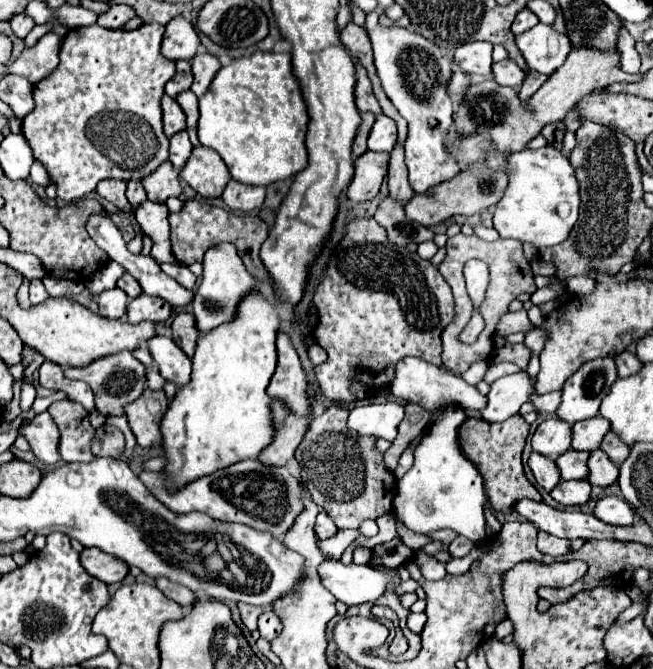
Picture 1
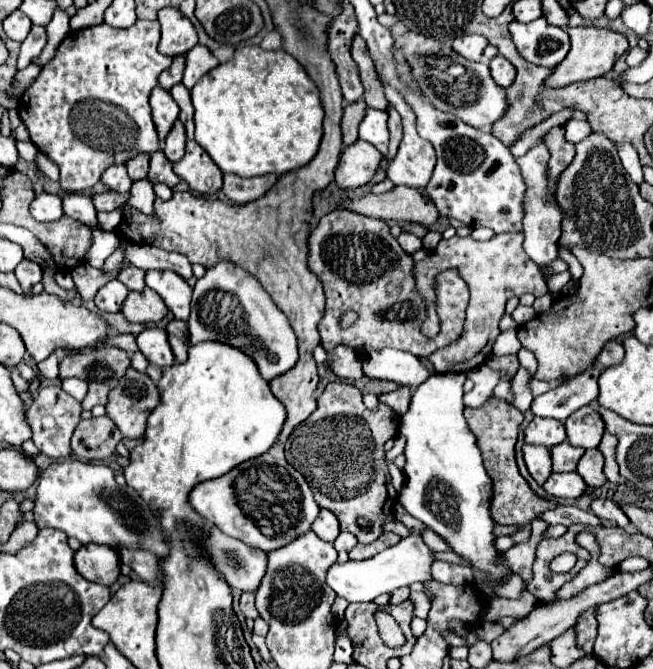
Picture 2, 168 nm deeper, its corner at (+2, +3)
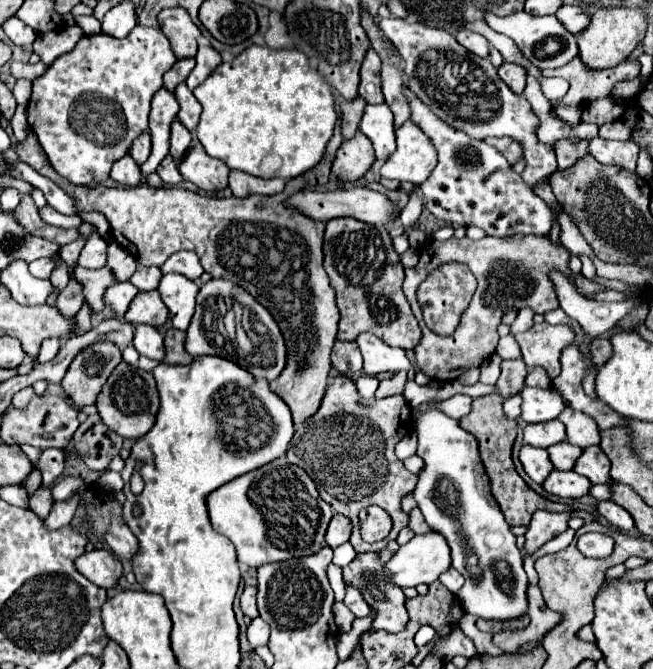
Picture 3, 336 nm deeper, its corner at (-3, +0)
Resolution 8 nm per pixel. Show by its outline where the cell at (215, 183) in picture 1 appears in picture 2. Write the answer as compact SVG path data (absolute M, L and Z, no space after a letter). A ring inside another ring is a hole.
M195 140L193 144L187 144L185 156L173 164L173 170L199 194L215 194L223 186L223 172Z

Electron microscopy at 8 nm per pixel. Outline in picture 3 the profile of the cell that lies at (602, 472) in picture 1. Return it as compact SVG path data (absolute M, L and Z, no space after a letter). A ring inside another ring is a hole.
M586 447L578 457L574 471L588 477L590 483L610 483L610 461L600 447Z

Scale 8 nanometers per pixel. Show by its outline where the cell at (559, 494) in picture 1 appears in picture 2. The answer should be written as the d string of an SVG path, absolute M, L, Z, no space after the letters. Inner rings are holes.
M569 472L569 474L551 474L549 480L543 484L543 488L555 498L575 500L583 496L583 492L587 490L587 484L577 472Z

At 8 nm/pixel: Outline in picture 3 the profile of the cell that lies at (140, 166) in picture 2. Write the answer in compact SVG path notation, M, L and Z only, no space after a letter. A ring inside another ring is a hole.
M142 133L138 135L138 139L134 139L132 147L130 147L130 155L134 155L136 163L144 163L150 155L150 133Z

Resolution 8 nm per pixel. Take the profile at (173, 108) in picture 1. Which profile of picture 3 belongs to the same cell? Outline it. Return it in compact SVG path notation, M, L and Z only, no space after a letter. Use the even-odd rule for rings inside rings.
M164 87L154 95L152 99L152 111L148 117L148 129L152 135L152 153L142 163L142 181L146 181L146 175L154 173L160 161L168 155L168 139L170 139L170 123L176 119L178 113L178 101L174 93L166 91Z

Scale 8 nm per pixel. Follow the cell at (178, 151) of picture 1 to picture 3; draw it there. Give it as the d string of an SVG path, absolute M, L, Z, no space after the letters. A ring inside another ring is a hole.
M176 119L176 121L172 123L172 133L170 133L170 155L174 157L176 163L182 161L186 149L190 147L190 141L192 141L190 131Z

